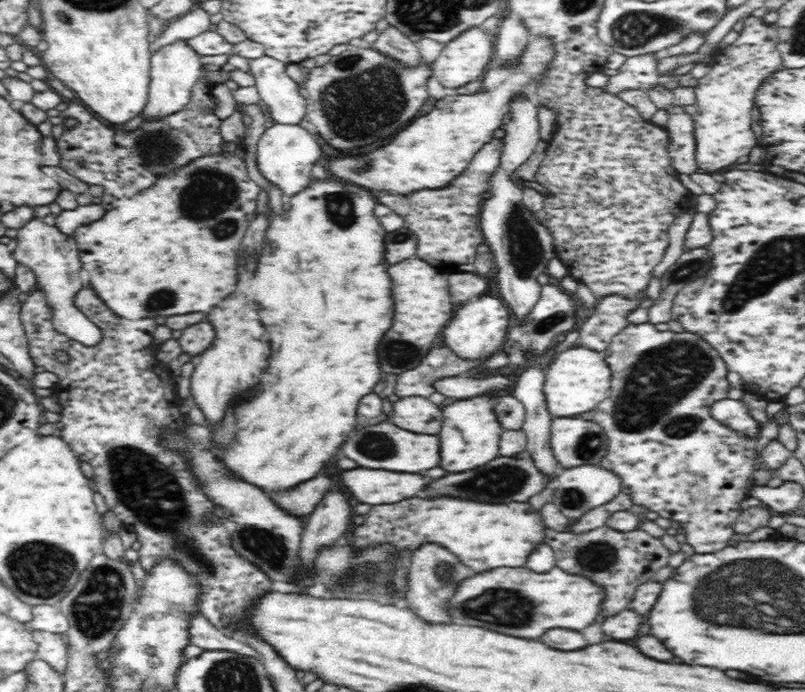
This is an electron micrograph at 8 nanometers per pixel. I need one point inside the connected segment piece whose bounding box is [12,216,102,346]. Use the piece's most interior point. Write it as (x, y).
(56, 261)

